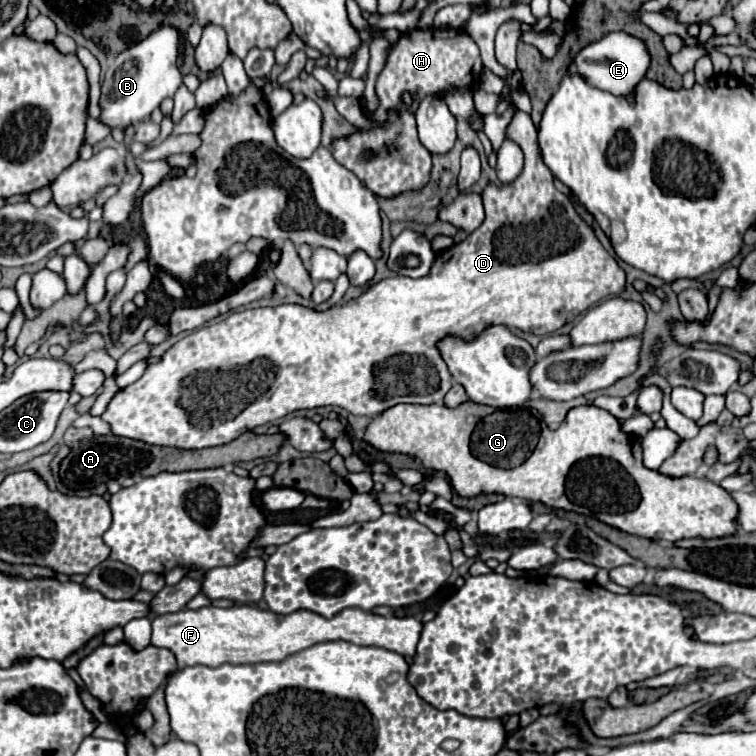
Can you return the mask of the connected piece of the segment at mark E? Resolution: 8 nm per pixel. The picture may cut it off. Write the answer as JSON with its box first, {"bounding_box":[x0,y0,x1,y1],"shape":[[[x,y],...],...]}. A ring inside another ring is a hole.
{"bounding_box":[570,33,650,97],"shape":[[[610,33],[600,41],[584,47],[582,53],[578,53],[578,57],[574,57],[574,61],[570,63],[570,71],[578,71],[582,77],[586,77],[590,85],[598,89],[610,91],[614,95],[632,97],[634,85],[638,85],[638,81],[644,79],[648,65],[650,65],[650,55],[646,53],[646,47],[640,39],[626,33]]]}

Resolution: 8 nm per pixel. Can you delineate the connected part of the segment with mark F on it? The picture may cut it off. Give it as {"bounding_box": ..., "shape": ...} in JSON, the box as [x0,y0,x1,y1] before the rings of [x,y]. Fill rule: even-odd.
{"bounding_box":[152,605,422,669],"shape":[[[208,605],[198,611],[182,609],[176,613],[154,617],[152,645],[172,651],[176,655],[178,669],[184,669],[188,665],[218,667],[224,663],[278,663],[284,661],[288,655],[294,655],[324,641],[352,641],[356,645],[380,647],[404,657],[414,657],[420,631],[422,623],[414,617],[380,617],[360,609],[344,609],[332,619],[324,619],[318,617],[318,613],[290,613],[290,617],[278,617],[276,613],[252,605],[234,605],[228,609]]]}

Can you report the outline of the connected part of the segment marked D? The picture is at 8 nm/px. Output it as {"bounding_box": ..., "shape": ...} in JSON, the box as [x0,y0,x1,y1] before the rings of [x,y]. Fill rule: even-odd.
{"bounding_box":[102,111,626,449],"shape":[[[518,111],[516,117],[512,119],[510,127],[508,127],[508,135],[506,137],[512,139],[512,141],[518,141],[518,145],[522,147],[522,151],[524,151],[524,171],[512,183],[506,183],[506,185],[500,185],[500,187],[496,187],[494,183],[486,185],[486,189],[482,193],[482,201],[484,201],[484,209],[486,209],[484,223],[476,231],[472,231],[466,237],[466,241],[462,241],[458,245],[452,245],[450,249],[440,251],[438,257],[436,257],[436,263],[434,263],[434,269],[432,269],[430,277],[422,277],[422,279],[390,277],[390,279],[384,279],[380,283],[370,285],[356,301],[350,301],[350,303],[346,303],[342,307],[330,307],[324,313],[316,313],[316,311],[306,309],[306,307],[300,307],[300,305],[253,307],[252,304],[255,302],[253,301],[246,307],[240,307],[234,309],[234,311],[228,311],[224,315],[218,315],[218,317],[210,319],[203,327],[186,333],[184,339],[180,339],[178,343],[174,343],[164,353],[164,357],[158,363],[148,365],[146,367],[146,373],[134,385],[128,385],[126,389],[120,389],[114,395],[114,399],[110,401],[106,413],[102,415],[102,419],[110,425],[112,433],[118,435],[118,437],[136,439],[136,441],[144,441],[144,443],[150,443],[150,445],[178,447],[178,449],[206,449],[206,447],[216,447],[216,445],[230,443],[236,437],[240,437],[244,431],[250,431],[254,427],[266,425],[270,421],[278,421],[278,419],[282,419],[282,417],[286,417],[286,415],[290,415],[294,411],[300,411],[300,409],[314,409],[314,407],[324,407],[324,405],[338,405],[338,407],[342,407],[342,409],[346,409],[346,411],[350,411],[354,415],[366,415],[366,417],[372,417],[374,419],[374,417],[382,415],[386,409],[390,409],[390,407],[394,407],[398,403],[440,405],[442,399],[444,399],[444,395],[452,389],[452,375],[450,375],[446,363],[442,361],[442,357],[440,357],[440,353],[436,349],[436,341],[442,339],[444,335],[452,333],[452,335],[460,335],[464,339],[472,339],[476,333],[480,333],[484,327],[488,327],[492,323],[500,323],[500,325],[506,325],[506,327],[516,327],[516,329],[522,329],[522,331],[534,333],[534,335],[548,335],[548,333],[558,331],[562,325],[574,321],[580,313],[584,313],[588,307],[596,305],[598,301],[602,301],[606,297],[616,297],[616,295],[624,293],[624,289],[626,289],[626,273],[620,269],[620,265],[616,263],[616,259],[602,247],[602,243],[598,241],[598,237],[590,229],[590,225],[576,213],[576,209],[570,203],[570,199],[554,187],[552,173],[550,173],[550,169],[546,167],[546,163],[542,159],[542,151],[538,147],[538,133],[536,133],[536,127],[534,127],[530,115]],[[404,355],[414,357],[414,365],[410,365],[410,363],[402,365],[402,357]],[[378,363],[382,363],[380,383],[382,383],[382,391],[384,391],[382,395],[384,395],[384,399],[378,397],[378,393],[374,391],[374,375],[372,375],[372,369]]]}

